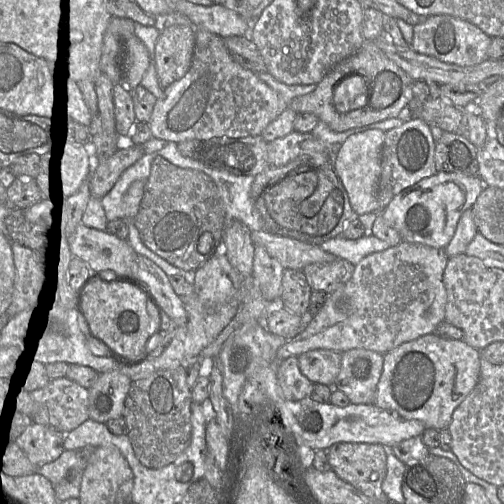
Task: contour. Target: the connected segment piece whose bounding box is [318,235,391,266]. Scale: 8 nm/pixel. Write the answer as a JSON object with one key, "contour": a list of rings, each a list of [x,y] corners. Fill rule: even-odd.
{"contour":[[[373,235],[362,236],[355,240],[337,236],[318,246],[322,250],[335,255],[337,258],[347,260],[354,266],[367,255],[391,247],[388,242],[385,242]]]}

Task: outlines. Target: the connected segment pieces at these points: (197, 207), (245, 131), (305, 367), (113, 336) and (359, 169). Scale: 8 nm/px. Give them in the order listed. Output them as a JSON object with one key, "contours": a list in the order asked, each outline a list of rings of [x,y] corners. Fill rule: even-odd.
{"contours":[[[[156,157],[133,221],[148,249],[185,272],[195,272],[215,254],[229,220],[218,187],[208,175],[199,170],[177,167],[162,157]]],[[[195,27],[196,44],[191,65],[178,81],[164,89],[148,121],[152,137],[167,142],[206,140],[213,137],[243,138],[261,135],[289,107],[258,75],[235,62],[224,38]]],[[[328,349],[310,350],[298,356],[298,365],[312,383],[333,387],[340,372],[341,354]]],[[[92,280],[81,291],[81,306],[82,319],[93,337],[118,359],[128,363],[139,361],[151,335],[145,295],[140,289],[123,282]]],[[[369,129],[354,133],[342,144],[333,167],[347,191],[351,207],[356,216],[369,212],[380,213],[376,190],[381,175],[381,152],[386,132]]]]}

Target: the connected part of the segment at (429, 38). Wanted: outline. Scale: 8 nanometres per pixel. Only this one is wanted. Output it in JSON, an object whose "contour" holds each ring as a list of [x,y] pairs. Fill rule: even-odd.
{"contour":[[[433,15],[413,27],[411,47],[416,52],[459,66],[474,66],[488,59],[492,37],[474,24],[450,15]]]}

